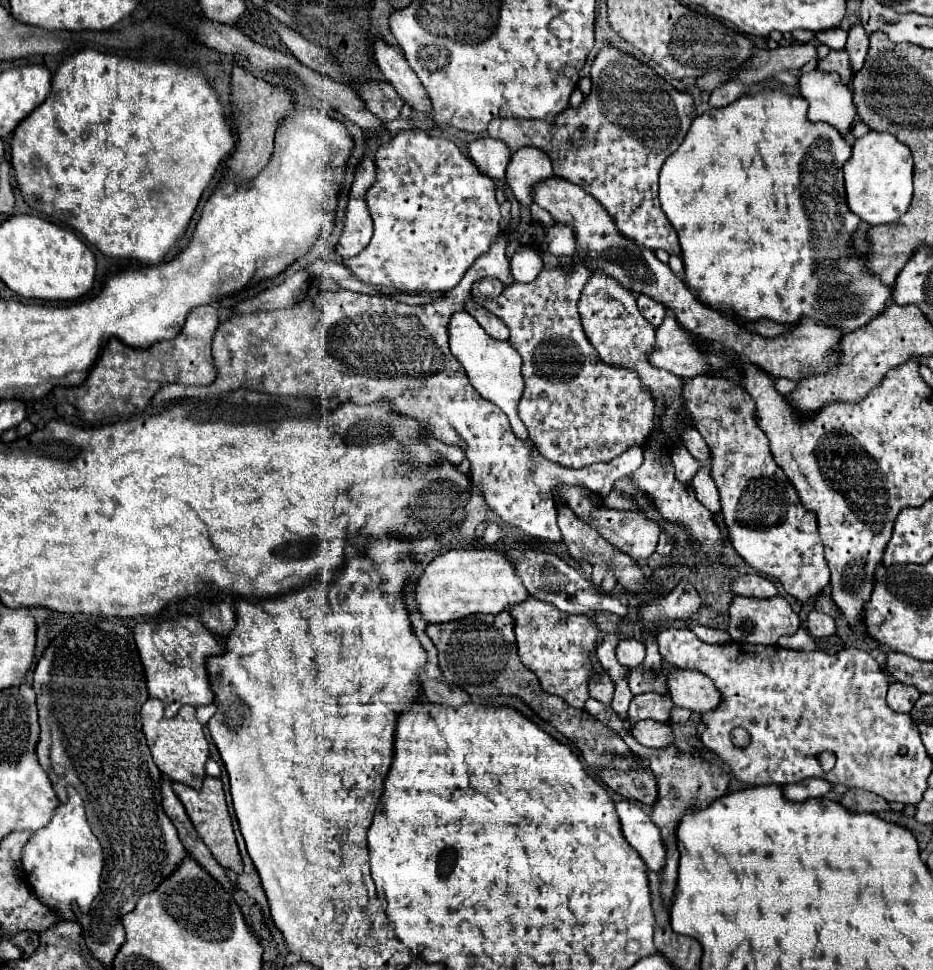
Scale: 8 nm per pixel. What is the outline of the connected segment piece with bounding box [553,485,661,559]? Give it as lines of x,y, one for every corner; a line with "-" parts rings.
565,485
565,487
553,487
553,495
557,495
557,491
561,491
561,495
565,495
565,503
569,503
569,507
573,509
573,513
589,523
595,531
599,531
601,537
605,537
613,547
617,547
619,551
627,553
633,559
647,559
655,547
657,547
657,539
661,529
657,527
655,521
649,521
647,517
643,517
641,513
635,511
617,511
617,509
609,509
603,505
603,499
591,491
587,491
585,487
573,487
573,485

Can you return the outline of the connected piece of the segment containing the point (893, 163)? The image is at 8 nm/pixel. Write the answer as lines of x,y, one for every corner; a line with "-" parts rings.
869,131
855,139
853,155
843,167
847,203
869,225
883,225
897,221
909,207
913,195
913,159
905,143
883,131

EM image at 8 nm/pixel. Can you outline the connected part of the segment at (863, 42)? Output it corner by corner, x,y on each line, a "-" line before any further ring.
853,25
853,29
849,31
849,39
847,39
847,53
849,53
849,61
851,61
851,69
853,75
863,67
867,49
869,49
869,37
863,31
861,25

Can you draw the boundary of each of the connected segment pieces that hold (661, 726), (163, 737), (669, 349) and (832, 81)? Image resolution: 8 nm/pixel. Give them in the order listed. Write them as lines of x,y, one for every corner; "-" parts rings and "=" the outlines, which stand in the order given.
652,719
639,721
631,728
632,735
645,747
669,747
675,743
675,735
669,723
=
147,699
141,707
141,727
159,771
171,781
181,781
193,789
199,789
205,777
209,747
203,735
203,725
195,717
195,709
185,705
173,719
167,719
163,715
163,703
159,699
=
665,317
665,321
657,327
657,341
649,355
649,363
657,369
671,371
681,379
713,375
705,355
699,351
697,337
687,333
673,317
=
809,71
799,77
801,97
809,103
811,123
829,123
843,137
851,133
857,119
857,107
853,103
853,91
843,85
837,73

